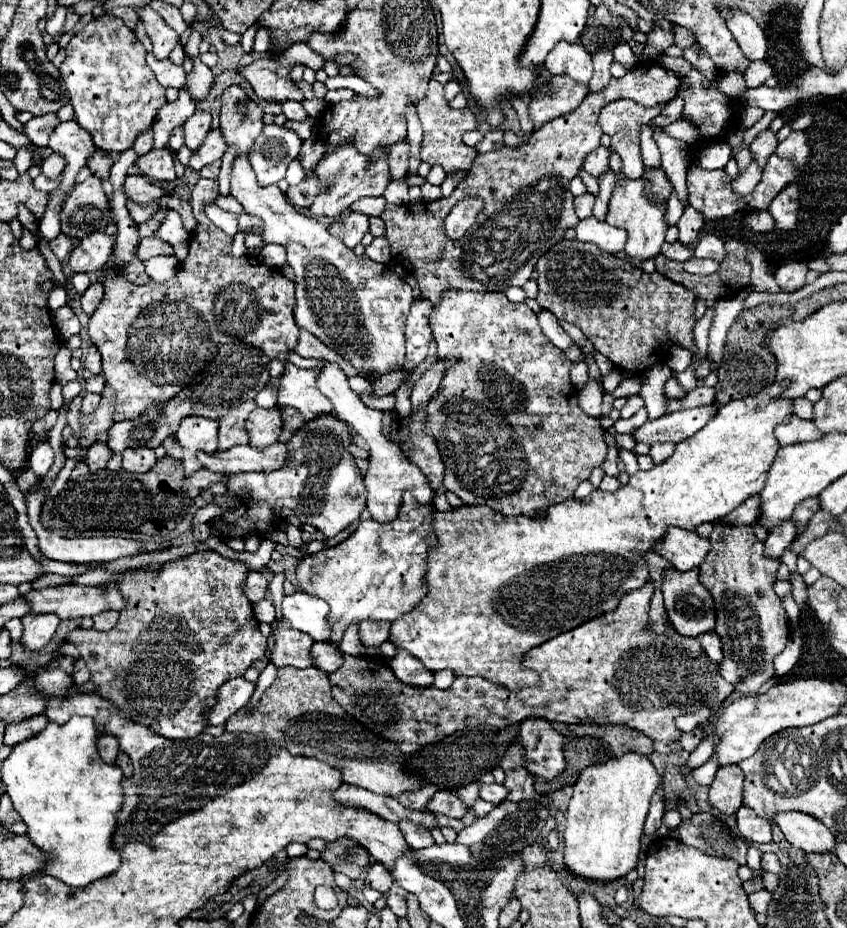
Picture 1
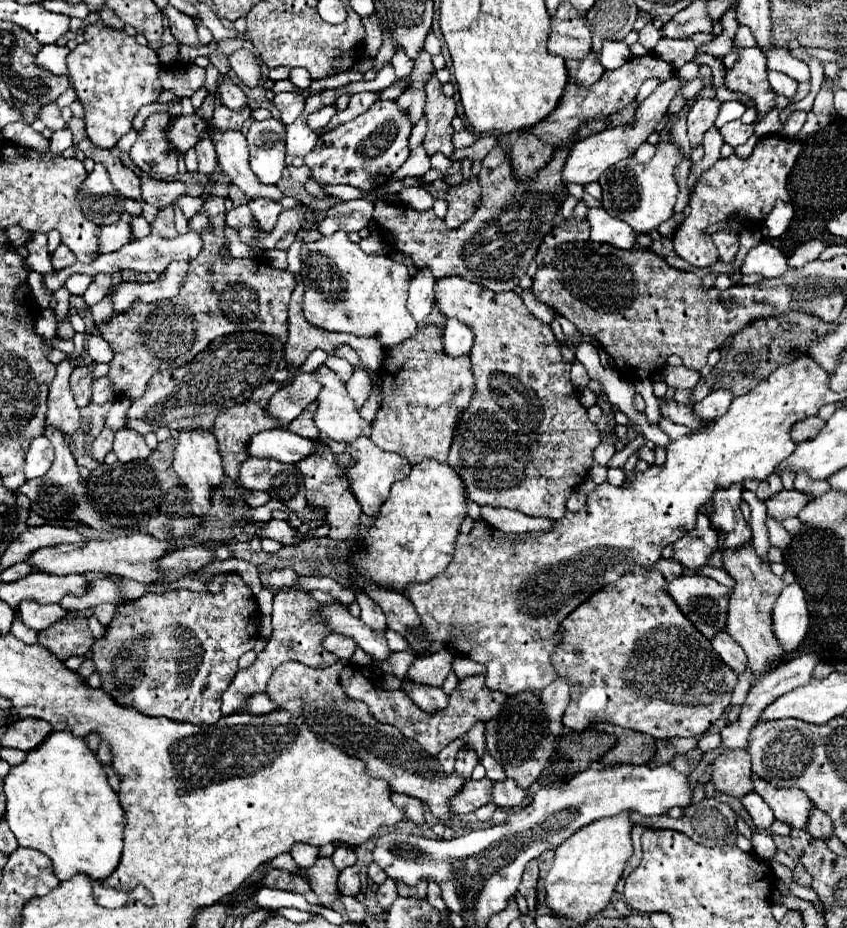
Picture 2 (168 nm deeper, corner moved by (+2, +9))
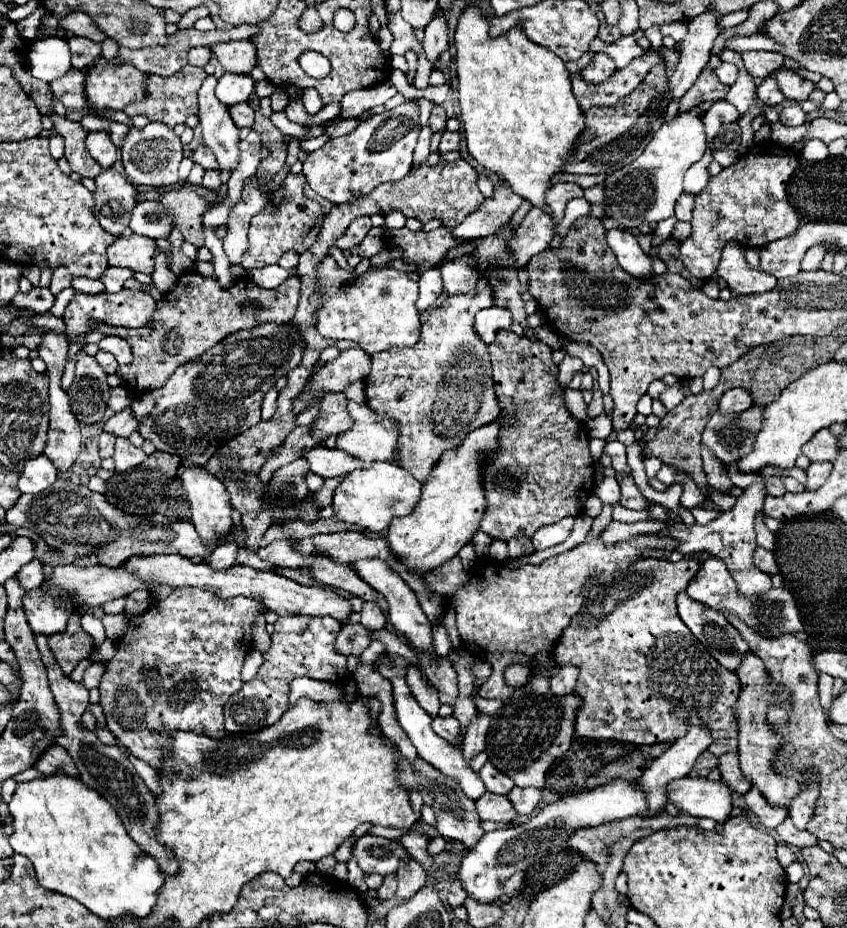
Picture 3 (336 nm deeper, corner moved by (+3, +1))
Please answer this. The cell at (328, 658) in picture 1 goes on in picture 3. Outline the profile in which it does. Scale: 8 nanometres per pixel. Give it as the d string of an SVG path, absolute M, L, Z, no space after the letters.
M343 625L335 639L335 651L345 657L349 657L349 655L359 657L371 643L369 633L371 631L361 625Z

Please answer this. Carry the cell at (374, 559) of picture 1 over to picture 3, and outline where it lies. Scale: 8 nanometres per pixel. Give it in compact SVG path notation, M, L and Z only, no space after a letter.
M493 421L471 431L457 449L445 451L441 459L433 465L427 481L421 487L419 503L405 517L395 517L387 531L387 547L397 563L405 565L407 571L415 575L425 575L431 569L441 567L459 549L471 541L473 533L479 529L481 515L485 511L485 497L481 491L479 467L487 461L487 451L497 447L497 433L501 421Z

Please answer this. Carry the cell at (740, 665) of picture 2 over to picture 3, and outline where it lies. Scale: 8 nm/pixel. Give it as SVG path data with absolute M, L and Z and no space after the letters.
M753 653L743 655L743 661L741 661L739 669L735 671L735 675L741 681L741 693L735 703L735 717L737 717L737 725L739 725L741 771L747 777L747 781L751 781L751 785L755 789L759 789L771 805L789 809L791 801L799 793L799 787L797 787L797 783L793 783L793 779L785 779L783 775L777 775L773 771L771 759L773 759L773 751L777 751L777 735L773 735L773 731L769 731L769 725L765 725L767 705L773 701L785 701L787 695L785 695L785 691L781 691L781 695L775 697L775 695L771 695L771 691L767 687L761 687L761 683L765 683L765 667L763 667L761 659L757 659Z

